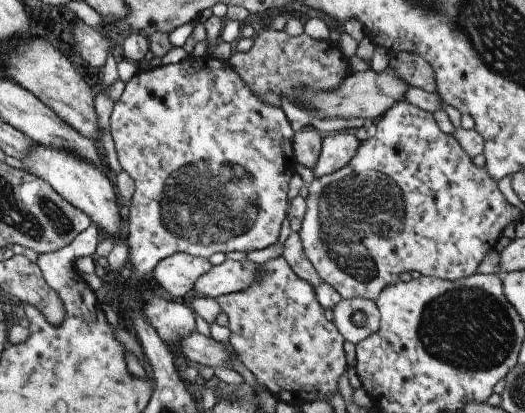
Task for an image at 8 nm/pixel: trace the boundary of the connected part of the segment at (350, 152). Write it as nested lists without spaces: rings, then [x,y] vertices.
[[[334,133],[323,139],[321,153],[317,159],[315,169],[312,169],[315,177],[319,178],[339,171],[355,156],[361,141],[351,133]]]

